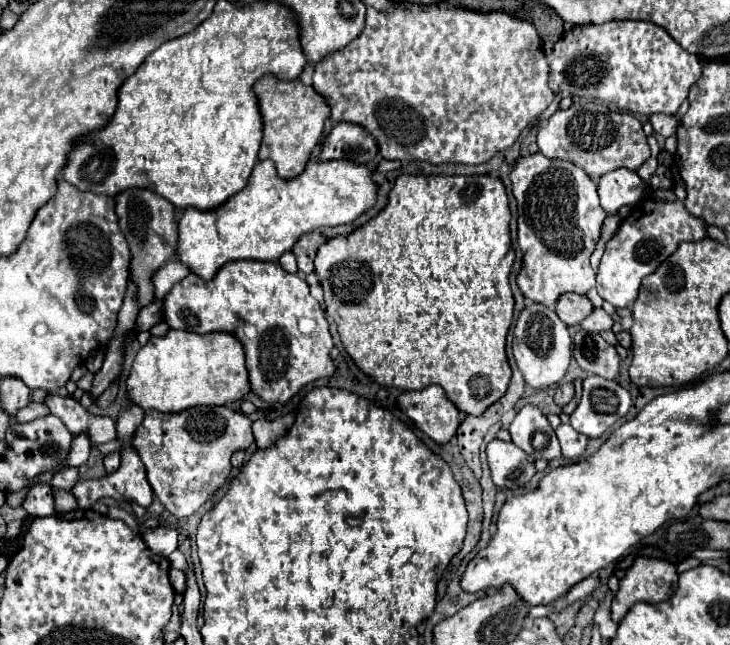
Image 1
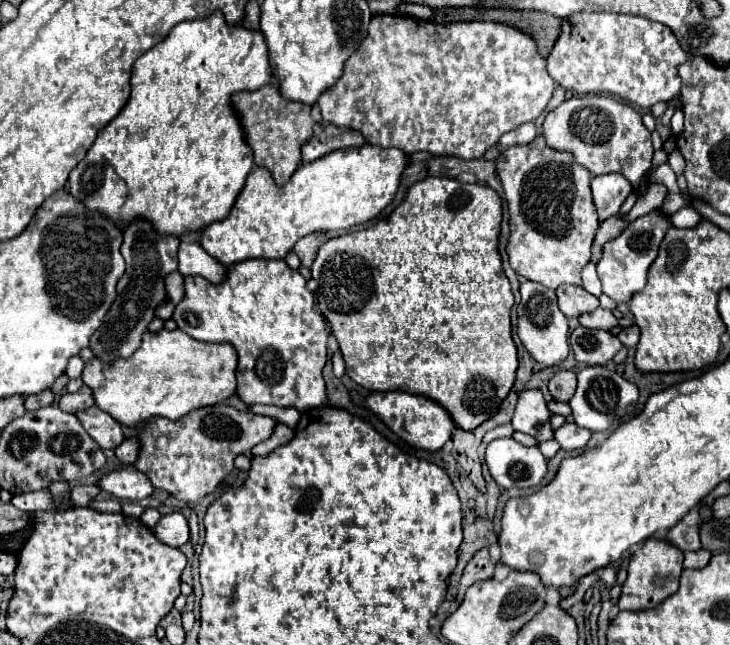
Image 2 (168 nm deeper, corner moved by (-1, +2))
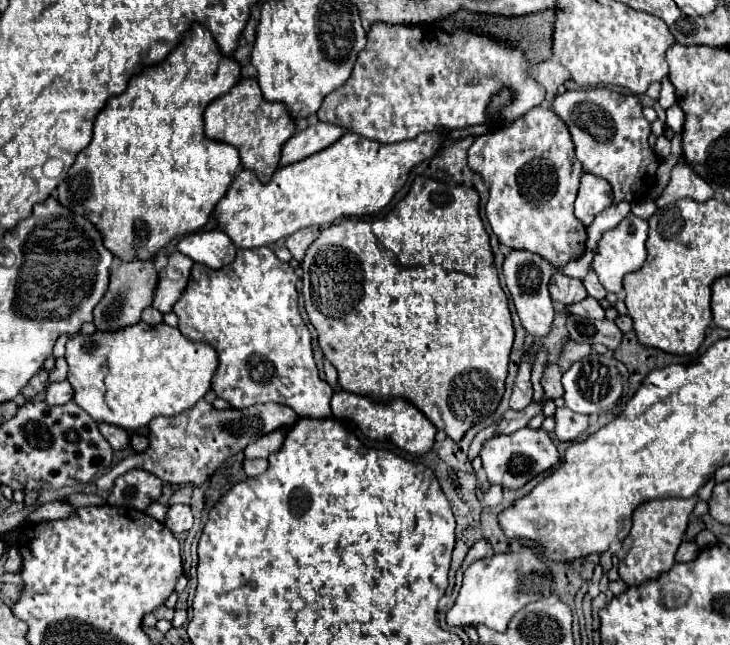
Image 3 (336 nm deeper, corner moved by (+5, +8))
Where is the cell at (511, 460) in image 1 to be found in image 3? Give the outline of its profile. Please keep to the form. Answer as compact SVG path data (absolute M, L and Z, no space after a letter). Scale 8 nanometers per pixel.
M522 428L514 434L508 436L494 436L492 440L488 440L480 452L482 464L484 464L484 472L488 476L490 484L498 484L502 488L522 488L526 482L530 482L534 476L546 472L548 468L556 466L560 462L560 454L558 448L552 440L550 432L544 432L542 428Z

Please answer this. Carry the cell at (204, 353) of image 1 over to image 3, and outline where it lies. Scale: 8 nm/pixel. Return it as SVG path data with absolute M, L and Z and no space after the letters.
M140 320L140 324L132 324L132 328L122 328L118 332L94 332L90 334L74 334L66 342L66 362L68 376L74 390L74 402L86 410L98 424L112 424L124 430L138 430L150 424L156 416L176 416L188 408L192 408L208 390L212 376L218 366L218 354L208 344L198 344L182 336L178 328L168 324L148 326Z

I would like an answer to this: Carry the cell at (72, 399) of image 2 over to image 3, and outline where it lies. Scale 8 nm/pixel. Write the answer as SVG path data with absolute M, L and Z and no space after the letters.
M64 380L64 382L50 382L46 386L46 404L50 406L60 406L60 404L66 404L72 400L72 388L70 384Z

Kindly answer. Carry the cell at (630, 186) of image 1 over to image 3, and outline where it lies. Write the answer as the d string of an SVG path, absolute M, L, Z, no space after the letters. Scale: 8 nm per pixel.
M582 174L580 178L580 190L576 198L576 210L574 214L584 226L590 226L596 214L606 210L612 204L612 188L606 184L604 178L594 174Z

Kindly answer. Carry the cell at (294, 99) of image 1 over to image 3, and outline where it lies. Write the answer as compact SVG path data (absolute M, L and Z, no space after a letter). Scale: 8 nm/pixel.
M242 78L228 94L214 100L204 110L204 134L210 140L226 142L238 148L242 166L256 172L260 182L268 182L278 168L284 142L296 132L294 120L282 104L270 104L262 98L256 78Z

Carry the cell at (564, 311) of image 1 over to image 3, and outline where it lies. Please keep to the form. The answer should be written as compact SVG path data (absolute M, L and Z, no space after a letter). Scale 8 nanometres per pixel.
M556 272L550 280L550 294L552 294L552 300L562 306L576 304L588 296L584 284L578 278L570 278L560 272Z

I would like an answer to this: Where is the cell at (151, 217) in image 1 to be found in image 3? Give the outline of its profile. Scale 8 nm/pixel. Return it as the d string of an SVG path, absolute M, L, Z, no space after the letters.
M154 260L148 262L132 262L132 264L116 264L110 272L110 286L104 298L94 308L94 324L98 330L118 330L140 320L144 308L152 304L154 288L158 282L158 272L154 268Z

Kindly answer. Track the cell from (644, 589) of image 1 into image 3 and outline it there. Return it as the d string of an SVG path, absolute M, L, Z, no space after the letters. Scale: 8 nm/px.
M710 480L696 498L690 500L650 500L642 506L638 506L632 514L632 530L630 536L622 542L620 552L616 554L620 558L620 578L628 584L628 586L636 586L642 584L646 580L658 578L662 572L668 572L674 566L674 556L678 546L682 544L682 536L684 530L688 526L688 518L696 506L698 500L708 500L714 488L714 480Z

